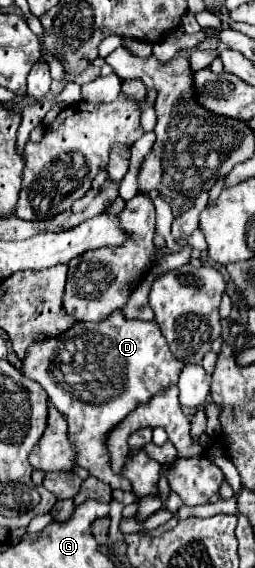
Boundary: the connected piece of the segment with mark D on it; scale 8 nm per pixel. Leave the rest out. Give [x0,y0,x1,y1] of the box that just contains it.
[23,310,183,492]

